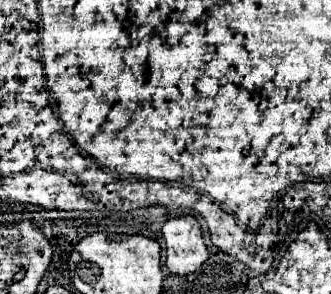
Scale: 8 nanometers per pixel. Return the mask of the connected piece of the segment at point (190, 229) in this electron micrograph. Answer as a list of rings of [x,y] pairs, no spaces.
[[[194,216],[170,218],[162,226],[166,242],[166,266],[174,274],[190,274],[208,260],[208,248]]]

